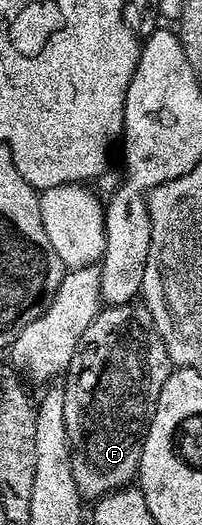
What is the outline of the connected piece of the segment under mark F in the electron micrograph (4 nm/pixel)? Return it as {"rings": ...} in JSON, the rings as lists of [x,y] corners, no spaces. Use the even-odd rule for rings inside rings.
{"rings":[[[132,300],[122,302],[119,306],[107,306],[100,309],[99,314],[93,320],[93,324],[89,324],[89,328],[85,328],[85,332],[73,352],[73,360],[66,368],[65,379],[67,378],[67,382],[62,383],[65,392],[65,432],[69,432],[73,481],[77,484],[77,492],[83,499],[98,500],[104,498],[105,495],[111,494],[114,490],[122,490],[138,475],[139,461],[143,451],[143,435],[147,432],[147,426],[151,422],[151,413],[155,411],[155,406],[159,403],[161,388],[165,388],[165,380],[171,375],[172,369],[173,363],[165,348],[165,340],[161,340],[161,336],[157,332],[157,324],[153,324],[153,316],[142,301]]]}

